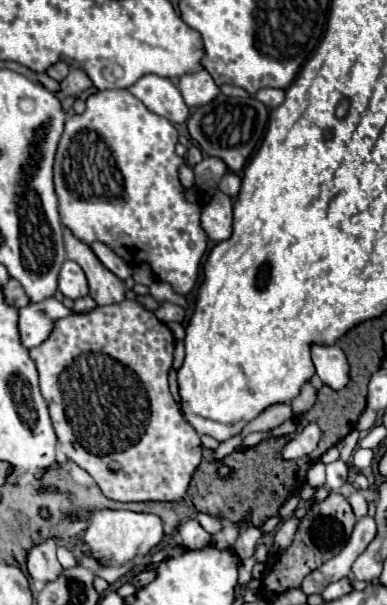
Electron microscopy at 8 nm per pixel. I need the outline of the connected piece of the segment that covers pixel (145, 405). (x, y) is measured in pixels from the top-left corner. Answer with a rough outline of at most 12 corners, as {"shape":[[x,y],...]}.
{"shape":[[139,302],[29,350],[61,450],[111,500],[179,502],[203,458]]}

